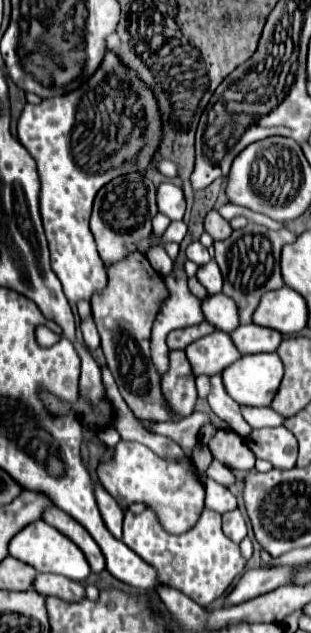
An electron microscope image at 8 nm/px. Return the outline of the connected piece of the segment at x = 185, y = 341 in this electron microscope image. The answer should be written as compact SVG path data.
M201 322L197 326L189 326L189 328L179 328L179 330L169 332L167 346L169 346L169 350L183 350L185 346L189 346L189 342L195 342L197 338L213 334L215 330L217 328L213 328L213 324L209 324L209 322Z

